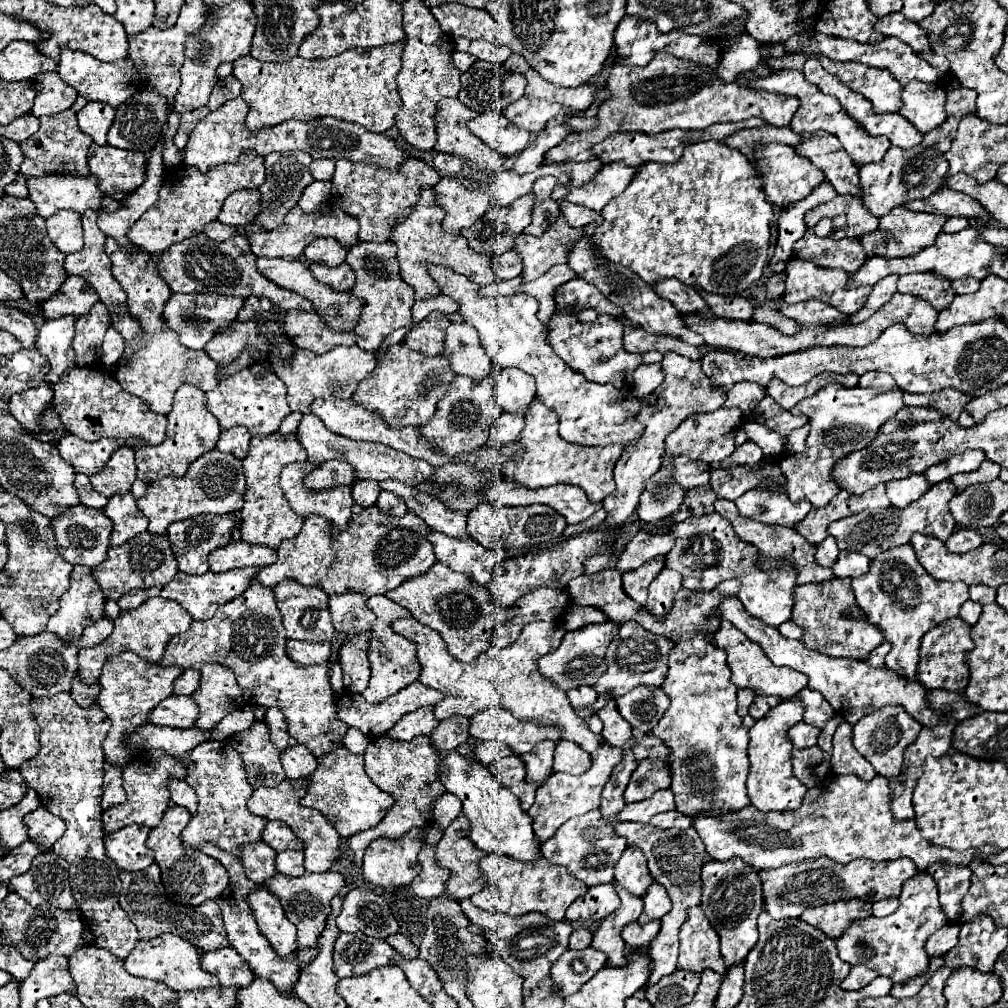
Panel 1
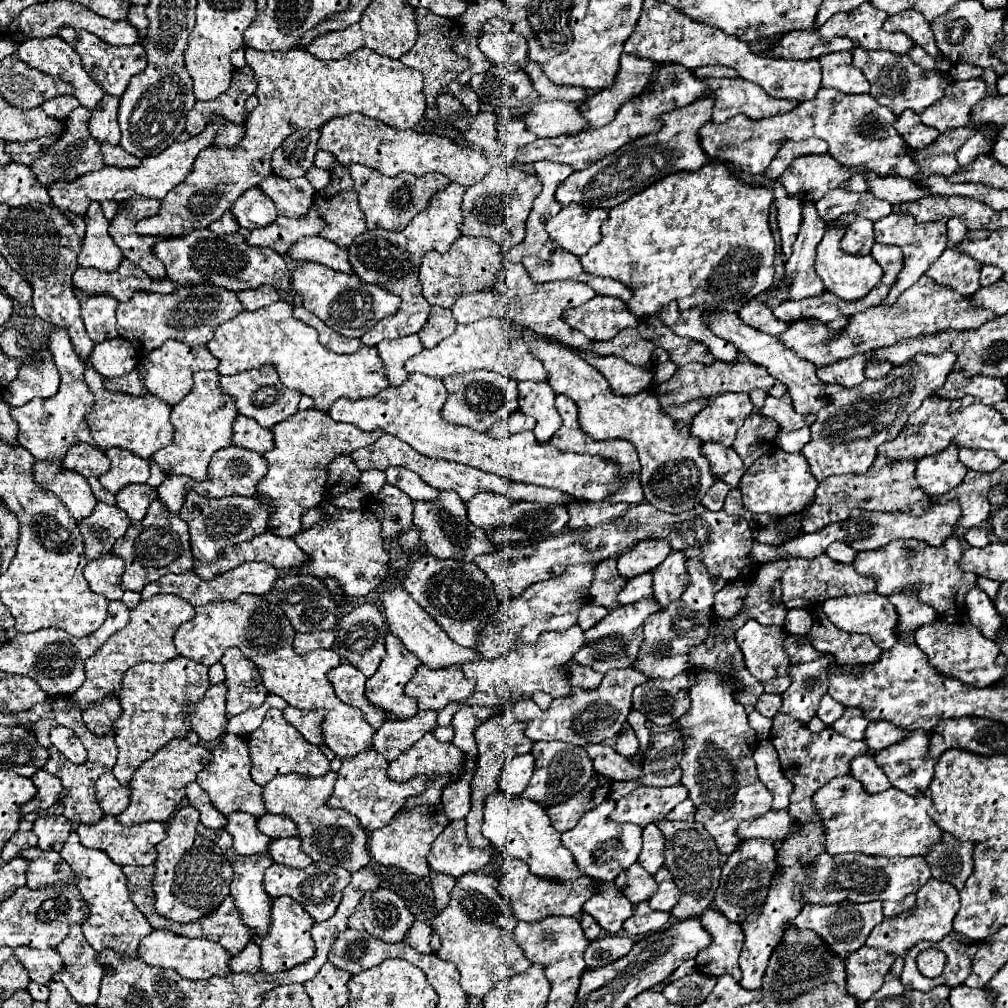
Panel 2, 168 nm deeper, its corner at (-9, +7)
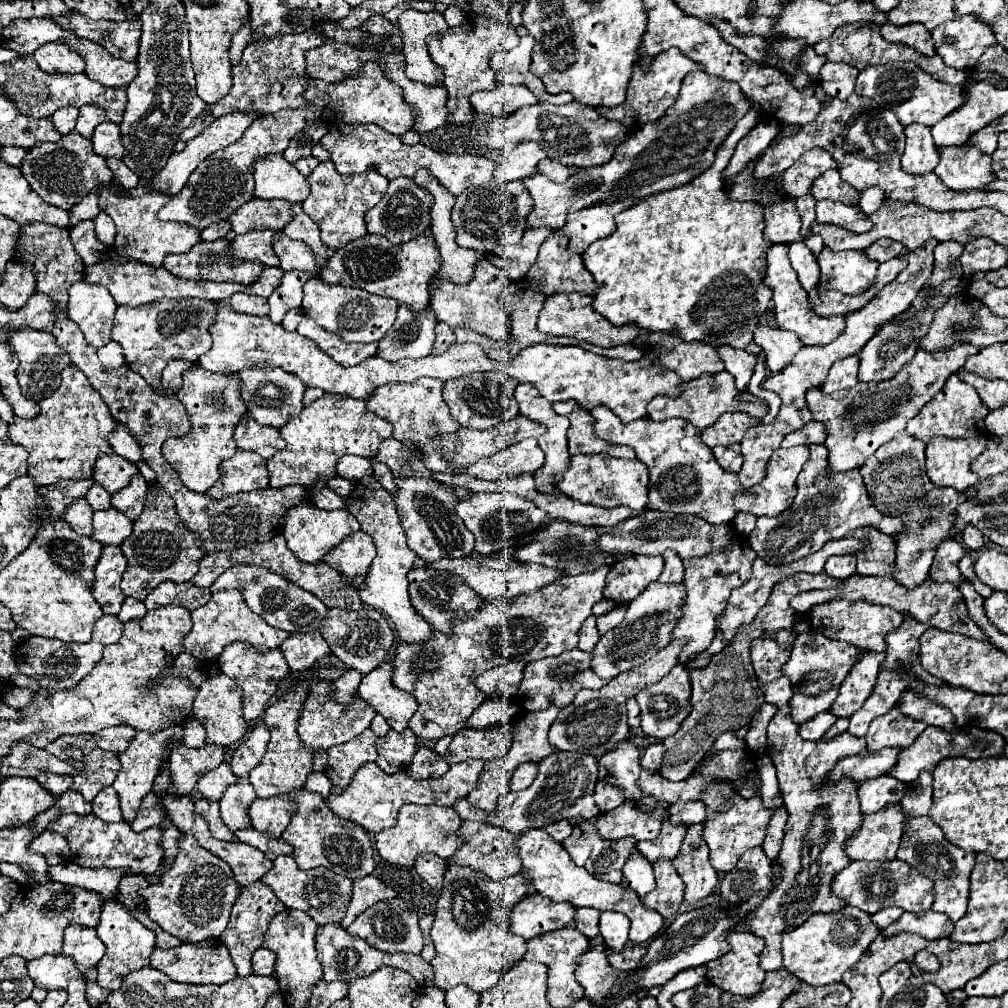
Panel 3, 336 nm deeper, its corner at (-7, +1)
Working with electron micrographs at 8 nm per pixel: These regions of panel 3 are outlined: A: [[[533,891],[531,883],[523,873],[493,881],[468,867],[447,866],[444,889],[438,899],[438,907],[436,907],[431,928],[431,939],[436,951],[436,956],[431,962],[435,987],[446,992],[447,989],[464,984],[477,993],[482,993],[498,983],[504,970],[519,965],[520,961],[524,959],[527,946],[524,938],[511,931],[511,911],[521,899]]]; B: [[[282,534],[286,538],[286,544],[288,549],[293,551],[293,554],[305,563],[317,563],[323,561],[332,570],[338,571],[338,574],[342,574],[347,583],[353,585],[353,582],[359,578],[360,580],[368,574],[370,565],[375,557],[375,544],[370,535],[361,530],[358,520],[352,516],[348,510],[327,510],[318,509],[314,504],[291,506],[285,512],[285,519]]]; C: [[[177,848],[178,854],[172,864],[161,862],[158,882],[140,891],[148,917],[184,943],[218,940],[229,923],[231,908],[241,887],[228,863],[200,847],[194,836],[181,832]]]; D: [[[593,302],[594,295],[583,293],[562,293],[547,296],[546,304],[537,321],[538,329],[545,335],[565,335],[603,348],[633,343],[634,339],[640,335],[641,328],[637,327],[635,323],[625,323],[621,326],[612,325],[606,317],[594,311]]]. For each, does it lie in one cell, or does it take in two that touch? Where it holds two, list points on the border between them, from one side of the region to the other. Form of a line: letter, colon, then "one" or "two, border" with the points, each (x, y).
A: one
B: two, border (360, 530), (351, 532), (337, 545), (330, 548), (323, 555), (323, 560)
C: one
D: one

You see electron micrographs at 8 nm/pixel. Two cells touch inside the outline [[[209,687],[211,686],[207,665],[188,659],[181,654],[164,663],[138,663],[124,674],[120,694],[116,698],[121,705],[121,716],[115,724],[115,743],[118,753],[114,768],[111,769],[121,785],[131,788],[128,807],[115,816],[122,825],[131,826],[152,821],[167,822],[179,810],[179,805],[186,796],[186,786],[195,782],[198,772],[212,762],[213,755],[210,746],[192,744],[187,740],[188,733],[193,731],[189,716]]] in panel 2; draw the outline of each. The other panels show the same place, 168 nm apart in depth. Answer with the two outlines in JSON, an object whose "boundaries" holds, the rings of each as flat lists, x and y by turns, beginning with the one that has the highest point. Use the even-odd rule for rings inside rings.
{"boundaries":[[[181,654,164,663,138,663,122,679,116,700,121,705,120,719,115,724,117,760,111,772,121,785,131,788,135,769,161,751,172,739,187,738,193,731,189,716,210,686,207,665]],[[187,738,172,739,161,751,135,769,130,782,130,803,122,813,115,816,116,820,125,826,152,821,167,822,179,810,179,805,186,796,186,786,195,782,198,772,208,767,212,759,210,746,189,743]]]}

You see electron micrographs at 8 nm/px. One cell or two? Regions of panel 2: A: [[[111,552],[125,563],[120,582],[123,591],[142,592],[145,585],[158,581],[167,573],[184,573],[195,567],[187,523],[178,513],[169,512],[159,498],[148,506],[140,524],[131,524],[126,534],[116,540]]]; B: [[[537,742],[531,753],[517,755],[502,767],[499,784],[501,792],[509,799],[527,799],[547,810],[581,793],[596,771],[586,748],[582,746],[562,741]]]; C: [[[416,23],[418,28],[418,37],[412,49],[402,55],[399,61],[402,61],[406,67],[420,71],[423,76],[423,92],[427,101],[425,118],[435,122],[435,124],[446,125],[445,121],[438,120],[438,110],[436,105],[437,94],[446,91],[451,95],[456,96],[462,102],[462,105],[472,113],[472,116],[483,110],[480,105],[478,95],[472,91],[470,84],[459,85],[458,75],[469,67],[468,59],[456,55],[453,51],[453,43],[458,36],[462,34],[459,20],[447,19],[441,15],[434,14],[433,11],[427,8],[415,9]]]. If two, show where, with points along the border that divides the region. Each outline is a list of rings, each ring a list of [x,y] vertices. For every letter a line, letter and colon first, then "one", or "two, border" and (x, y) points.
A: one
B: two, border (531, 753), (534, 758), (534, 768), (530, 779), (517, 797)
C: one

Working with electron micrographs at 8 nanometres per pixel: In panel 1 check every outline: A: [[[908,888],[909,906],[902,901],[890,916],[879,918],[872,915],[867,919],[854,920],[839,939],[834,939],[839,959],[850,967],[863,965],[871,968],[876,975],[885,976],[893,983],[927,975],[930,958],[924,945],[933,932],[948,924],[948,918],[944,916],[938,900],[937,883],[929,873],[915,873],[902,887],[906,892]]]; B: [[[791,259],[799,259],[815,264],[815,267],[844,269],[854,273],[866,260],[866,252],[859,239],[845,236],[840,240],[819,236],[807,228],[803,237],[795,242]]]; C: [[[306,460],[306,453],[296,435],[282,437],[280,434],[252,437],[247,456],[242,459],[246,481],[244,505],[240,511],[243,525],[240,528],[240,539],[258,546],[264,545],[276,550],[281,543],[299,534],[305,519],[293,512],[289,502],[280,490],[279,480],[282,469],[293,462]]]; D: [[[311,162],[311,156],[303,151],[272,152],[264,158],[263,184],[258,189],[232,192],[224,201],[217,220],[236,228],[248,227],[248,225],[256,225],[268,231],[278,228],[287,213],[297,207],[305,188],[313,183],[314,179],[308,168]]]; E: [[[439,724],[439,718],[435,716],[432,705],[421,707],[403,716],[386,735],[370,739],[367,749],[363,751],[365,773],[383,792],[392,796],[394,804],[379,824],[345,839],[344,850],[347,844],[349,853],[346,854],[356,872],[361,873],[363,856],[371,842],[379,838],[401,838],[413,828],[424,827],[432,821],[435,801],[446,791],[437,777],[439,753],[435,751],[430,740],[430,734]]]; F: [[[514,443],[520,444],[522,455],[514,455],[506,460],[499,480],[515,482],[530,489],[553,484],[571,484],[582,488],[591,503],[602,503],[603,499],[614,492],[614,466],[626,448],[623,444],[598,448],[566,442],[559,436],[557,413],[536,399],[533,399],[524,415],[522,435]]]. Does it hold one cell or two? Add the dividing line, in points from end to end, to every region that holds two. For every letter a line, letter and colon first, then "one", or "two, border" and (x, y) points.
A: one
B: one
C: one
D: two, border (256, 189), (259, 194), (261, 210), (250, 224)
E: two, border (385, 735), (404, 740), (411, 739), (419, 734), (429, 736)
F: one

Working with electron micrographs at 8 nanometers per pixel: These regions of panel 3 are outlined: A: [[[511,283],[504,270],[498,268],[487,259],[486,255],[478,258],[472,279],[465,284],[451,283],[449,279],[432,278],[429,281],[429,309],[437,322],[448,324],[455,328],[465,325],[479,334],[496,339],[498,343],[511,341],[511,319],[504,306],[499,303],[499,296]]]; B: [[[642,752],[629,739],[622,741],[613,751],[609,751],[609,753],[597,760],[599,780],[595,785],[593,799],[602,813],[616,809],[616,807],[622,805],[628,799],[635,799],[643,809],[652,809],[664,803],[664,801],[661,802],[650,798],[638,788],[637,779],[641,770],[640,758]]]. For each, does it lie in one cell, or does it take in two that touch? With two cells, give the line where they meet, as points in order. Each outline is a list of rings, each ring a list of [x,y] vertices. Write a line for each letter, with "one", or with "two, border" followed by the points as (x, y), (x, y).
A: one
B: two, border (599, 780), (606, 780), (619, 786), (623, 790), (625, 799)

